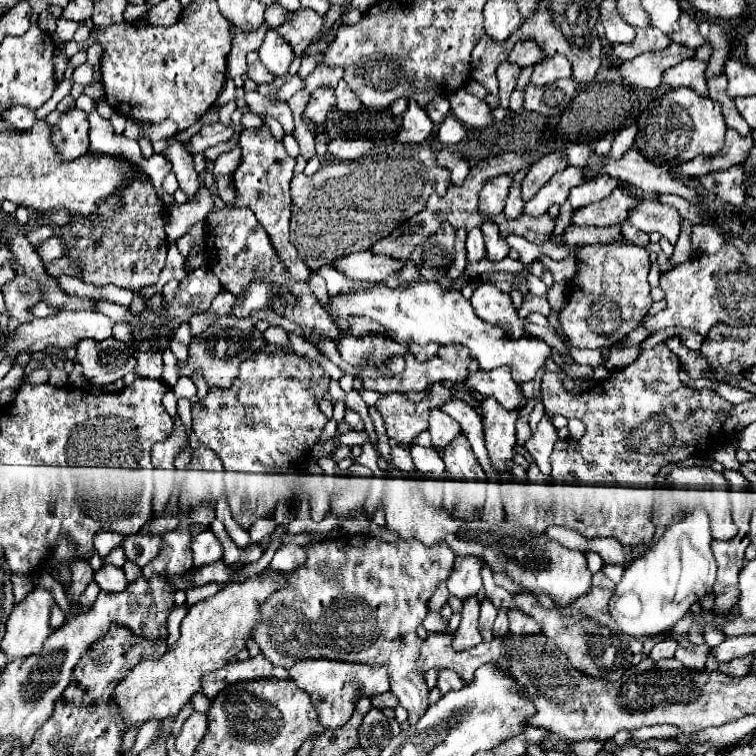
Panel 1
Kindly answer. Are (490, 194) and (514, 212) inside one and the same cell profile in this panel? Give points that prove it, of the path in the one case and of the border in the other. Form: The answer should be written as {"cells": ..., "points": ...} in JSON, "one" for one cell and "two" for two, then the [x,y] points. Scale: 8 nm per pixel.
{"cells":"two","points":[[504,214],[509,189],[512,185],[511,176]]}

